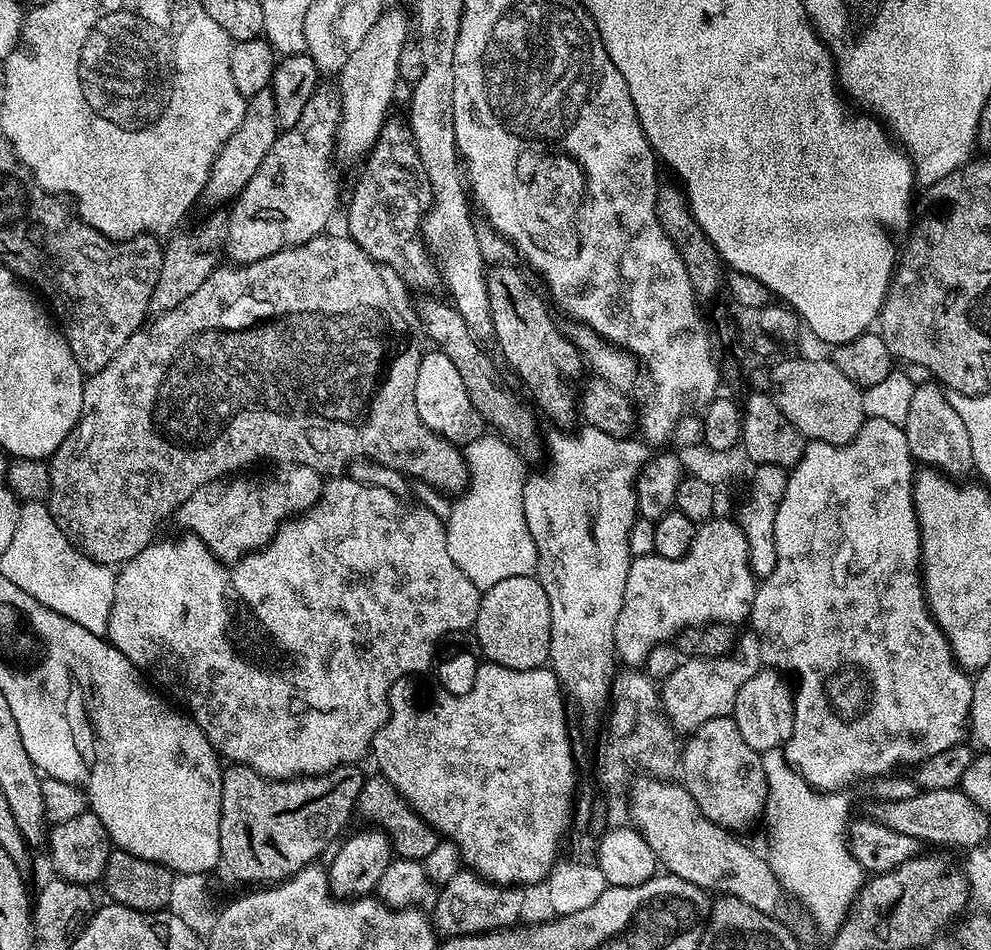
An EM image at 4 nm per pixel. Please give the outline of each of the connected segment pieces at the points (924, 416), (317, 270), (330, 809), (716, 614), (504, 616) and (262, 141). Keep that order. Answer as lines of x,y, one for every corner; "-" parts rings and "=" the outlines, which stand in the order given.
917,385
910,403
908,416
902,425
906,434
906,442
909,443
910,452
917,463
924,463
925,467
934,469
950,478
964,475
968,470
973,469
973,451
970,448
970,436
966,426
962,423
962,418
958,417
952,407
949,406
947,395
936,388
937,385
=
347,235
315,236
310,242
293,248
283,248
270,258
238,264
235,266
218,266
174,310
159,313
153,322
145,323
140,331
133,334
102,366
102,370
91,373
84,381
82,410
76,429
58,446
50,458
50,494
46,501
50,514
64,531
65,537
85,554
108,552
107,563
112,566
123,565
126,560
133,560
146,546
153,543
157,535
156,527
160,520
171,517
202,486
221,478
231,477
241,470
248,470
255,460
273,460
276,466
298,466
313,468
315,472
332,478
347,466
351,460
373,460
384,468
393,468
404,476
413,476
440,492
463,493
468,487
468,464
464,461
463,451
446,438
434,434
422,418
418,418
418,406
414,402
414,382
418,382
418,366
421,349
412,348
408,341
408,332
404,329
404,320
392,301
392,292
384,281
385,273
381,265
371,260
366,250
359,248
=
229,763
222,771
220,803
220,859
223,867
228,867
234,879
245,880
248,886
271,886
290,879
307,864
319,861
319,856
333,847
334,841
345,831
343,828
348,819
356,812
358,794
366,779
360,770
355,764
344,764
321,776
271,780
250,766
=
713,518
699,525
692,539
690,550
682,558
662,558
658,555
633,559
626,574
626,598
622,614
616,623
616,650
625,665
640,666
652,652
655,644
670,641
688,627
726,623
740,626
752,614
754,594
758,587
756,575
750,570
748,543
739,525
732,518
=
518,575
485,589
472,628
489,663
514,670
543,667
550,648
550,602
545,588
535,575
=
271,87
263,88
245,101
242,122
238,130
226,140
222,150
215,156
214,164
207,178
207,184
201,192
201,201
208,206
227,205
235,201
241,190
250,182
258,167
266,158
267,151
274,144
280,133
277,111

